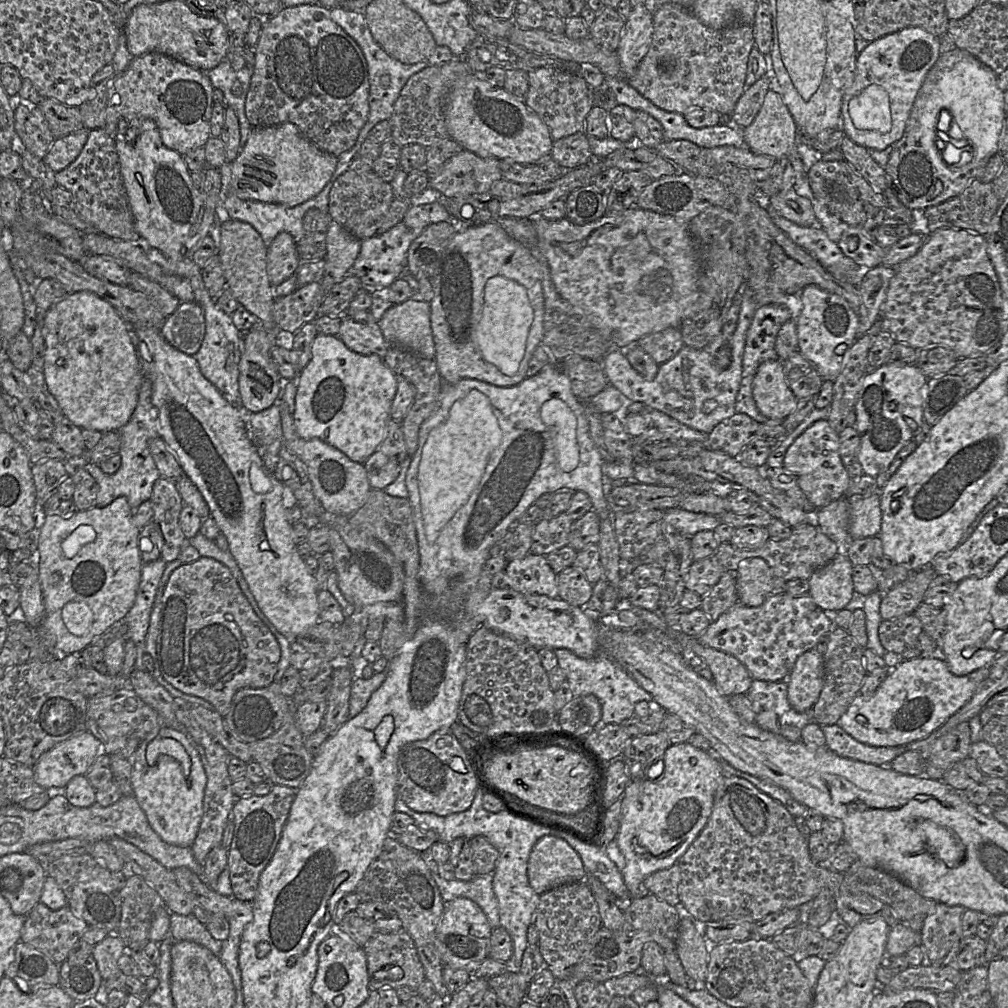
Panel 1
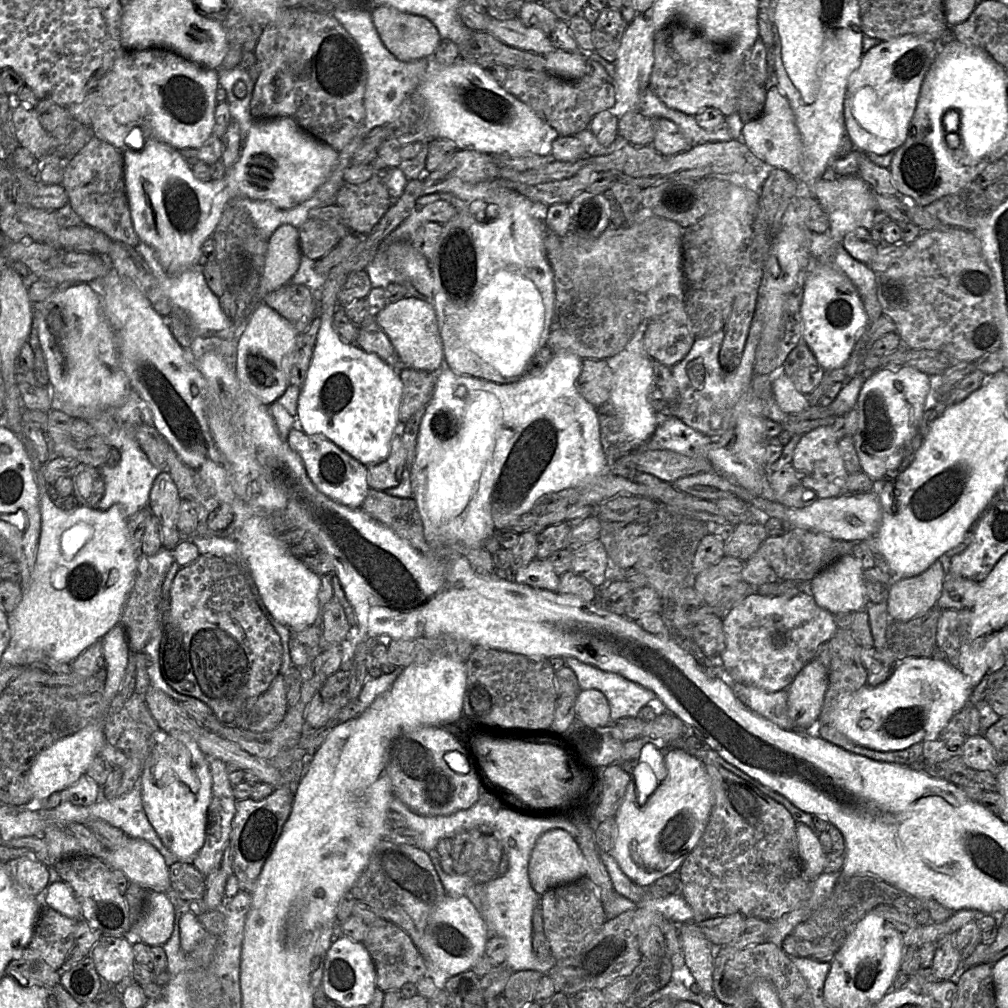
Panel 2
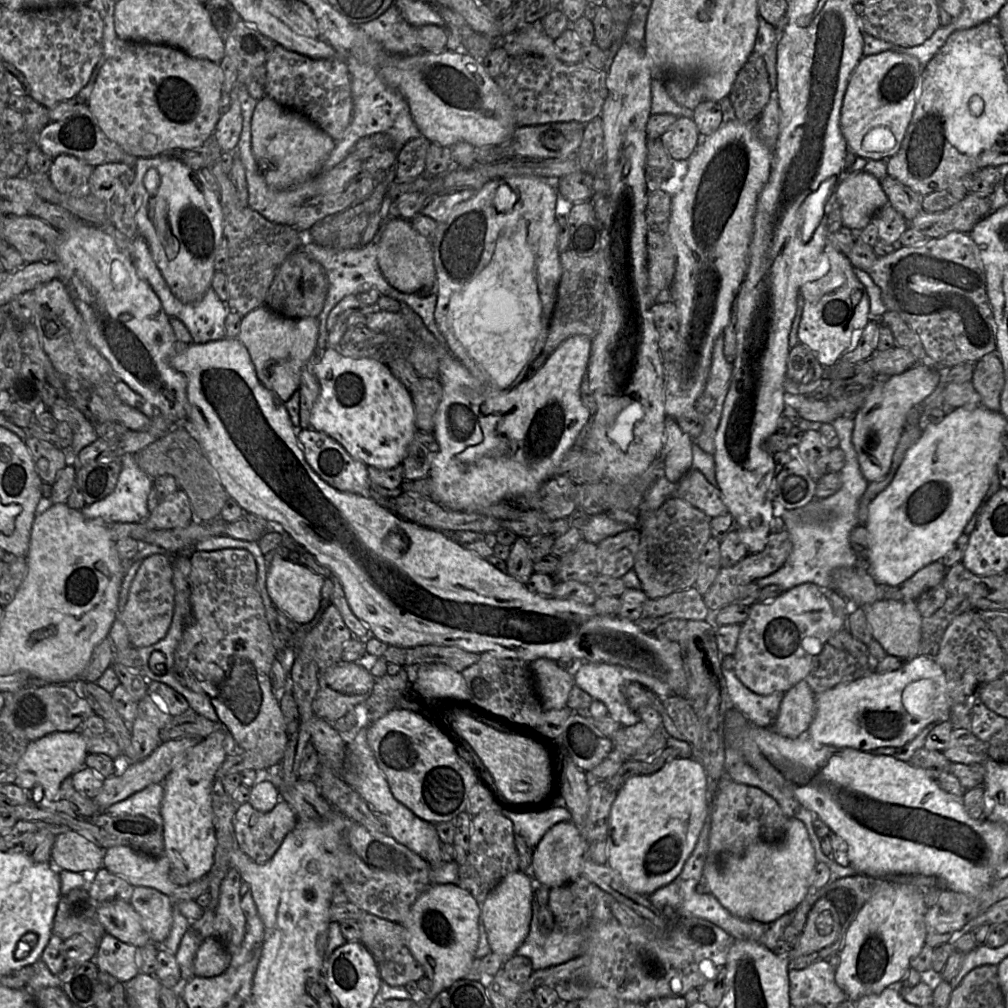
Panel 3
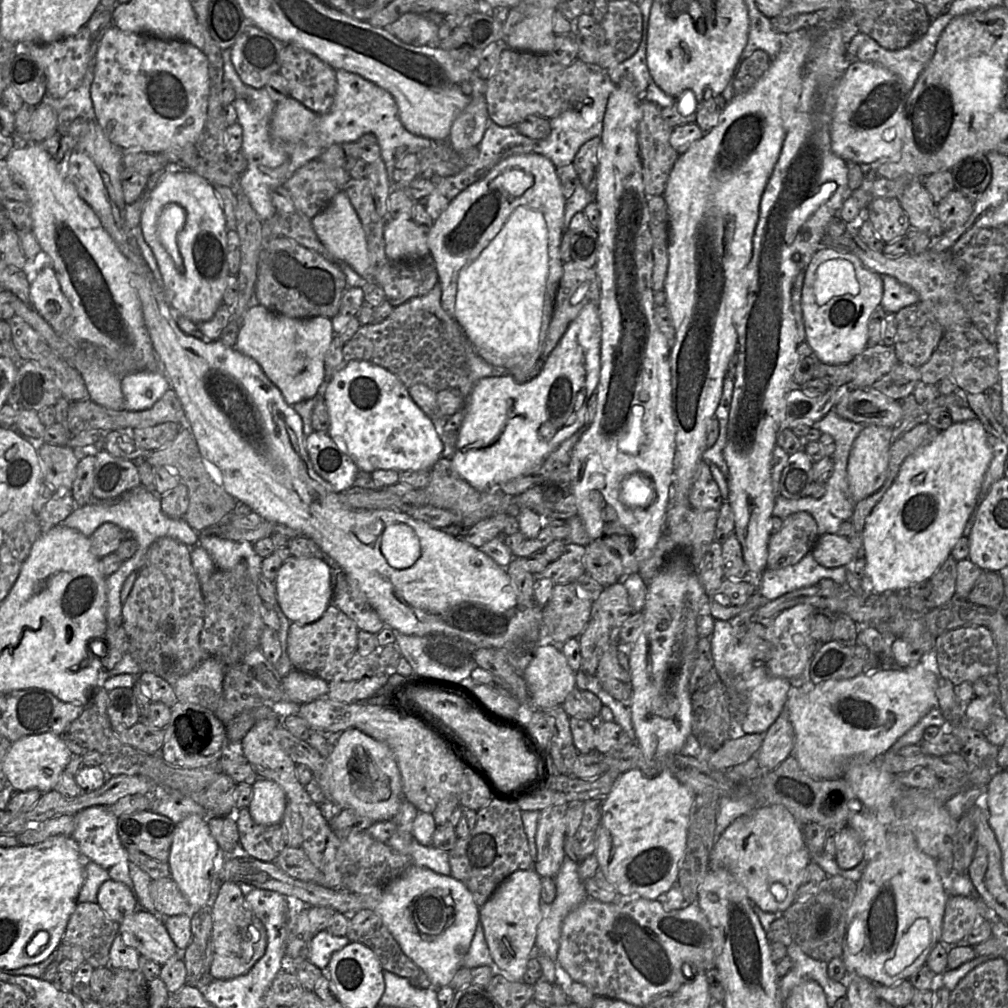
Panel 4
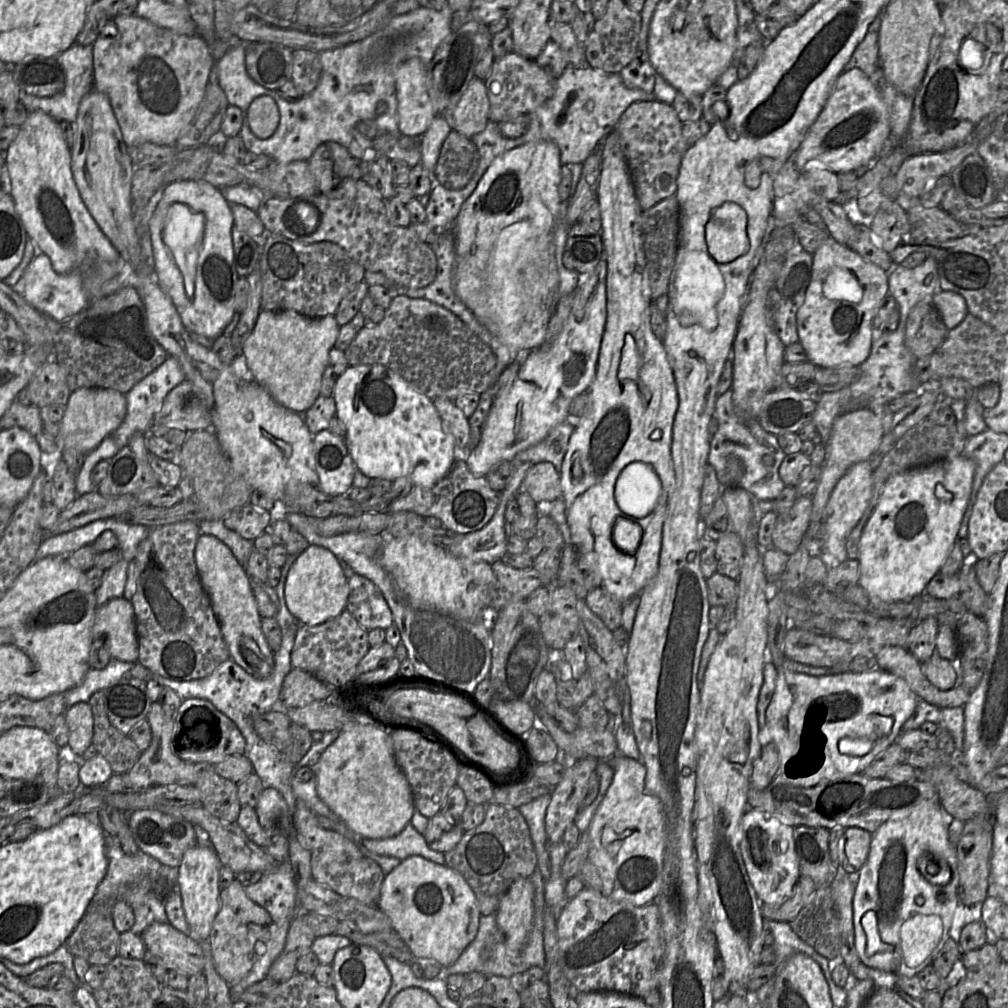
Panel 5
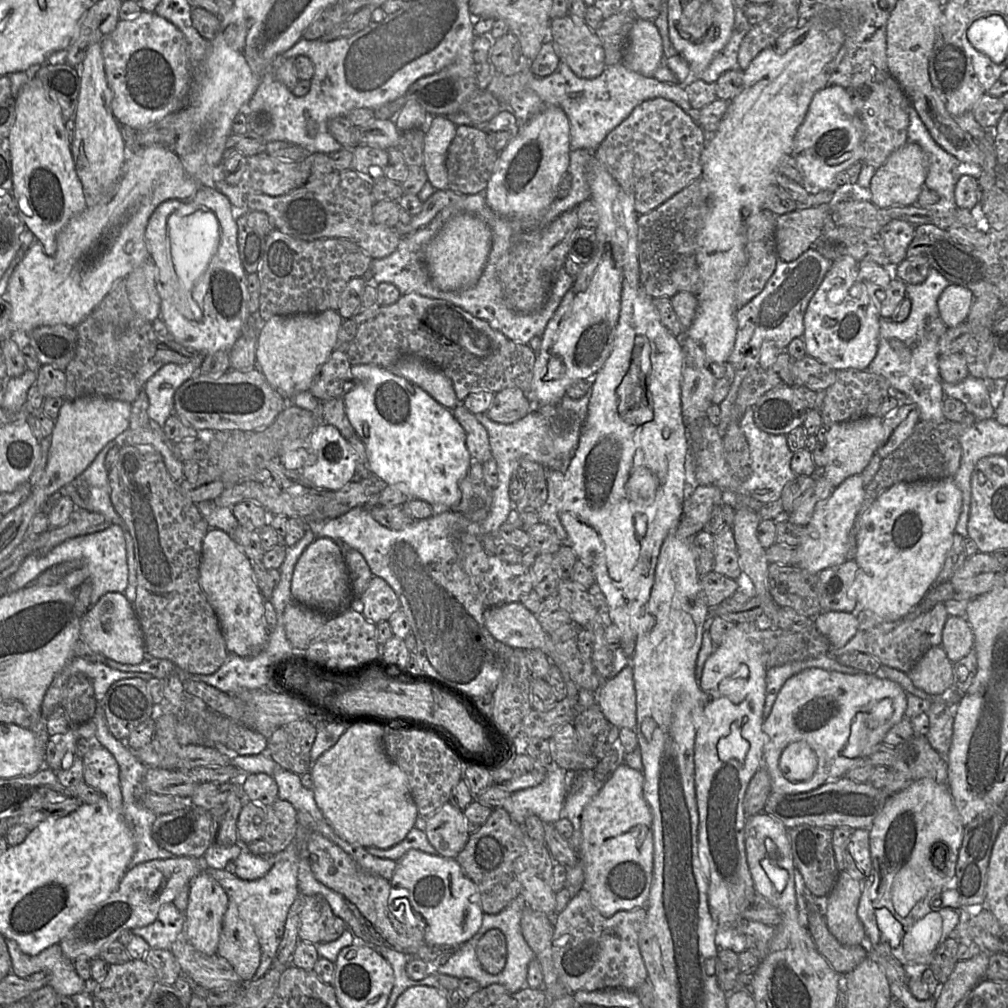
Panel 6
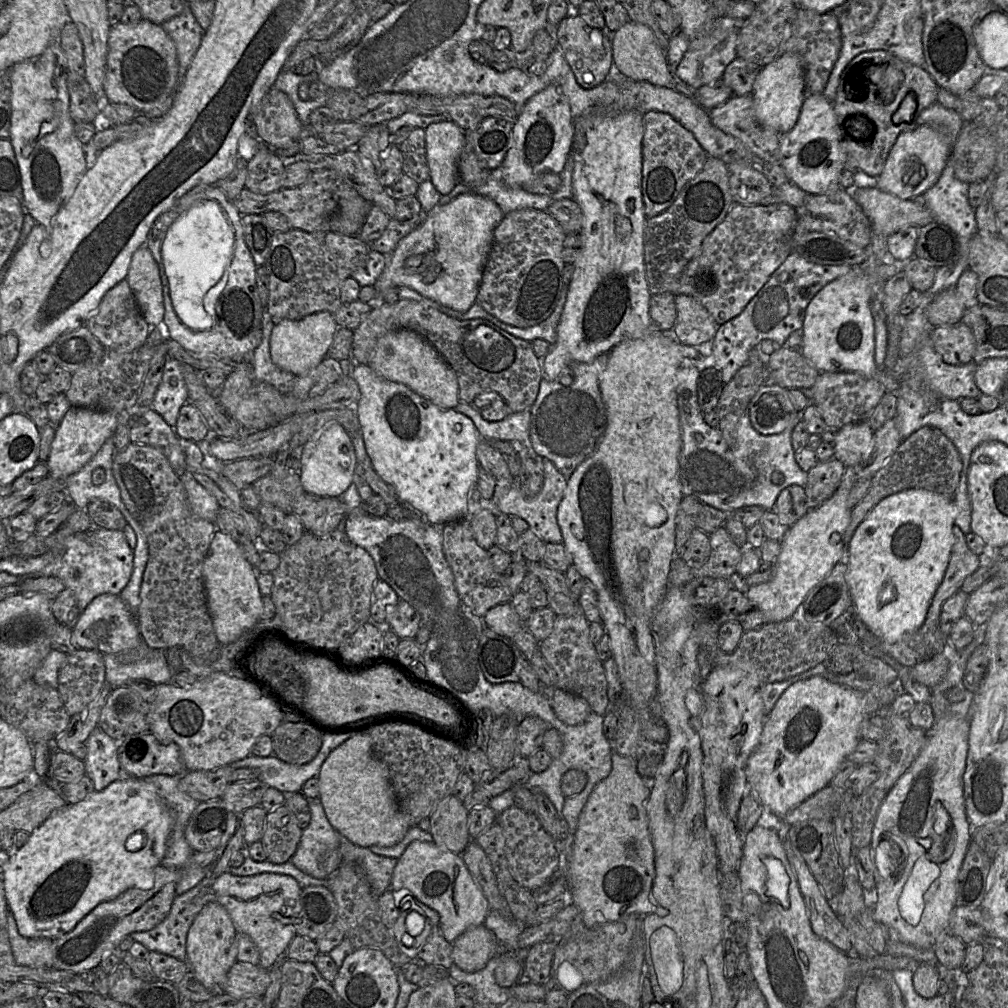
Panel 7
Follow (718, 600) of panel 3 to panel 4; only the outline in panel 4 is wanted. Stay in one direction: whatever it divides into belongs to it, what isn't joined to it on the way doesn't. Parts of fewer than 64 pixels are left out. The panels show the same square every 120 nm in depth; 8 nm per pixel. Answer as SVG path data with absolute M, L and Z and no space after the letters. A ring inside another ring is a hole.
M806 511L793 513L783 520L781 529L768 541L767 569L781 569L797 563L818 537L818 526Z

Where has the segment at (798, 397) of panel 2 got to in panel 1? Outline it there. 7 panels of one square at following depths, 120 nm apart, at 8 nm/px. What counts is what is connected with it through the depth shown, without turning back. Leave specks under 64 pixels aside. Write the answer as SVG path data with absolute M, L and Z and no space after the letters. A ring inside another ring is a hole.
M780 360L763 362L752 381L753 399L760 412L769 419L784 419L797 406Z

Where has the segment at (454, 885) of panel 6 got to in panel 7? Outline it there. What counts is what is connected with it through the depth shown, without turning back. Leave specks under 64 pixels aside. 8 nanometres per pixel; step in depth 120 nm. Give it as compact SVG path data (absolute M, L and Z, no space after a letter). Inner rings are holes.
M415 840L397 859L390 889L408 889L410 896L434 909L439 914L439 925L444 938L453 943L471 927L484 924L491 908L488 899L465 865L461 854L456 854L432 842Z

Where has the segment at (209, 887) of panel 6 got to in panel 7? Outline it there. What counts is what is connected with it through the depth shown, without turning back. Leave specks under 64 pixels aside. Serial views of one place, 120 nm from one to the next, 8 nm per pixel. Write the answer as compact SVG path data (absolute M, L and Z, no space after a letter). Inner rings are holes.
M210 902L195 917L187 934L187 962L190 970L207 989L221 992L227 973L237 962L237 939L234 922L221 904Z

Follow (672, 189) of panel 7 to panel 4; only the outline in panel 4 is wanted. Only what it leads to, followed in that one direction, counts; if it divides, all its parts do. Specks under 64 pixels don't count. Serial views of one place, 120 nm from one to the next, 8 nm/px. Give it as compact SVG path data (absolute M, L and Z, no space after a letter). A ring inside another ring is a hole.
M642 100L642 116L638 126L638 146L642 162L642 174L645 192L648 196L663 195L671 172L679 154L670 143L673 128L662 117L662 107L658 104Z

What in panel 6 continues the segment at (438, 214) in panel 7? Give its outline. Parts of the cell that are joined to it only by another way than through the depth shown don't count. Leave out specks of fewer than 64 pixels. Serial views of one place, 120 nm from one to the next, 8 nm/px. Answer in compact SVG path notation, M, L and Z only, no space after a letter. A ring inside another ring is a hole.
M460 213L451 217L426 249L433 284L443 291L458 291L473 286L480 278L492 246L492 232L480 217Z

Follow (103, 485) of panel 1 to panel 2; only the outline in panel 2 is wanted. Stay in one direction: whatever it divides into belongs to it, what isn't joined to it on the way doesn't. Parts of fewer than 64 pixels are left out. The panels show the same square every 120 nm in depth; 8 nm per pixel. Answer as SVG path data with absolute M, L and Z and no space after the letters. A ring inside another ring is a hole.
M132 390L121 406L107 409L94 418L84 420L88 421L93 427L95 435L102 437L111 449L116 449L120 454L117 465L99 467L105 484L105 492L96 508L107 510L112 505L119 504L122 506L125 515L130 517L142 508L147 507L153 482L160 471L149 461L140 445L130 435L130 429L133 426L153 425L153 417L145 401Z

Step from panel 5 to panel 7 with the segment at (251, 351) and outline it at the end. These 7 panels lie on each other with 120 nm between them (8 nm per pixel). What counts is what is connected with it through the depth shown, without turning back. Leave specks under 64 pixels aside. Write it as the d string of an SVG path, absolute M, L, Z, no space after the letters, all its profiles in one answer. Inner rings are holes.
M317 312L299 320L282 320L270 337L270 354L274 364L296 377L303 376L318 366L326 357L339 326L334 315Z

